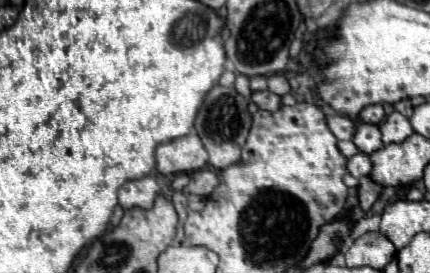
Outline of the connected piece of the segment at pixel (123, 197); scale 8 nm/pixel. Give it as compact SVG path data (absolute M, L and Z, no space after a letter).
M146 176L146 178L140 178L140 180L126 182L118 192L118 200L120 200L120 206L124 210L134 208L134 206L150 208L154 204L154 198L156 198L158 192L160 192L160 186L158 186L156 178Z

